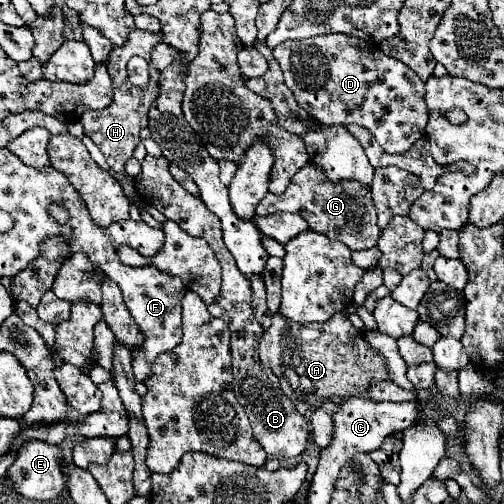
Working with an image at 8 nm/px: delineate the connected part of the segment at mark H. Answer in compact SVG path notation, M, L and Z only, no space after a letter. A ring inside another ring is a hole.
M132 30L128 40L122 46L116 46L108 58L108 74L112 78L112 88L114 88L114 98L112 98L110 106L106 106L104 110L86 110L80 116L80 124L84 128L84 134L90 136L94 140L94 144L102 150L102 154L108 160L110 170L114 170L116 174L122 174L122 176L126 176L124 164L132 158L134 148L140 144L140 130L148 126L148 108L152 106L152 102L158 96L158 80L154 76L146 88L136 88L128 82L124 56L142 56L146 62L150 62L152 48L156 44L160 44L162 40L164 40L162 32Z

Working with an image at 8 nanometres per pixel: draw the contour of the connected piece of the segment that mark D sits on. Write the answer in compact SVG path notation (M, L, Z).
M324 34L300 42L282 42L274 48L286 86L294 92L296 102L320 124L360 124L368 128L388 154L402 154L425 135L428 112L424 106L424 82L404 62L380 54L374 44L346 34Z

